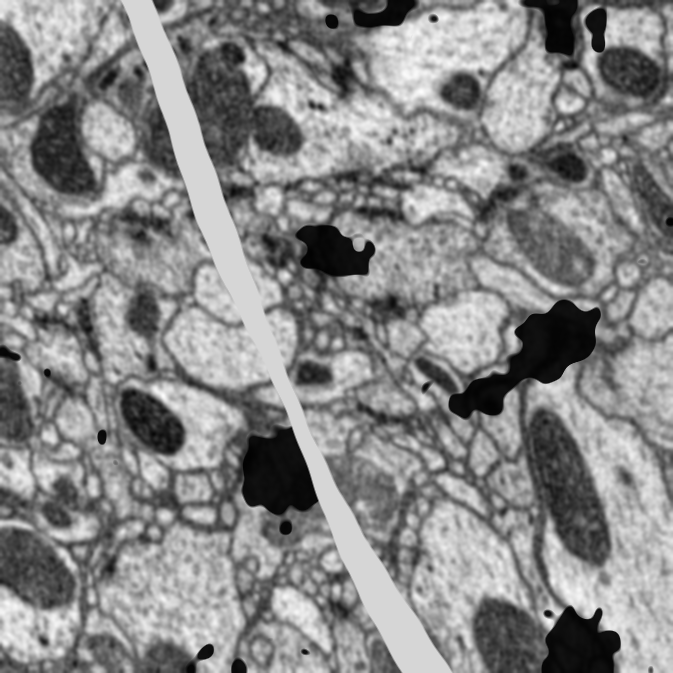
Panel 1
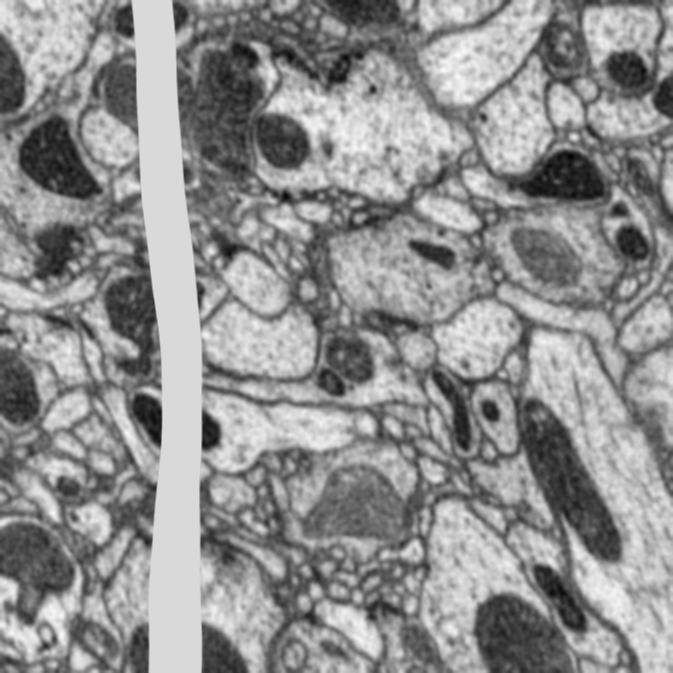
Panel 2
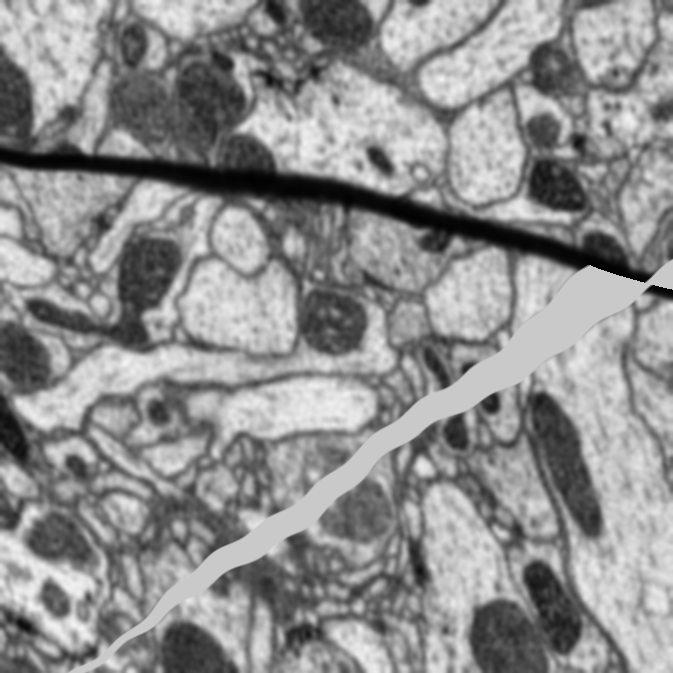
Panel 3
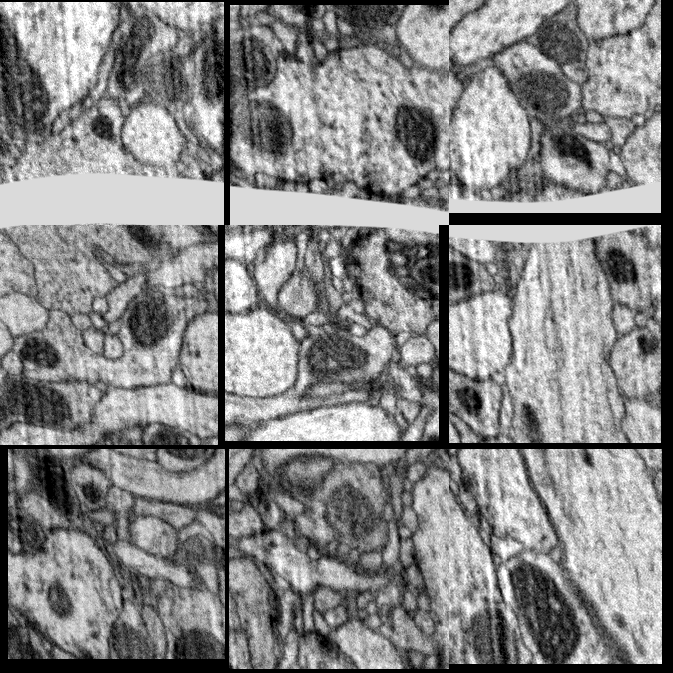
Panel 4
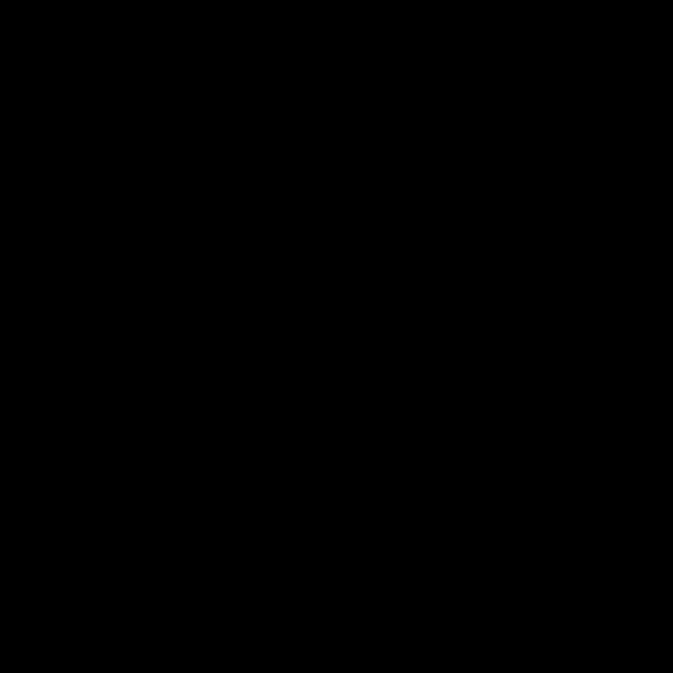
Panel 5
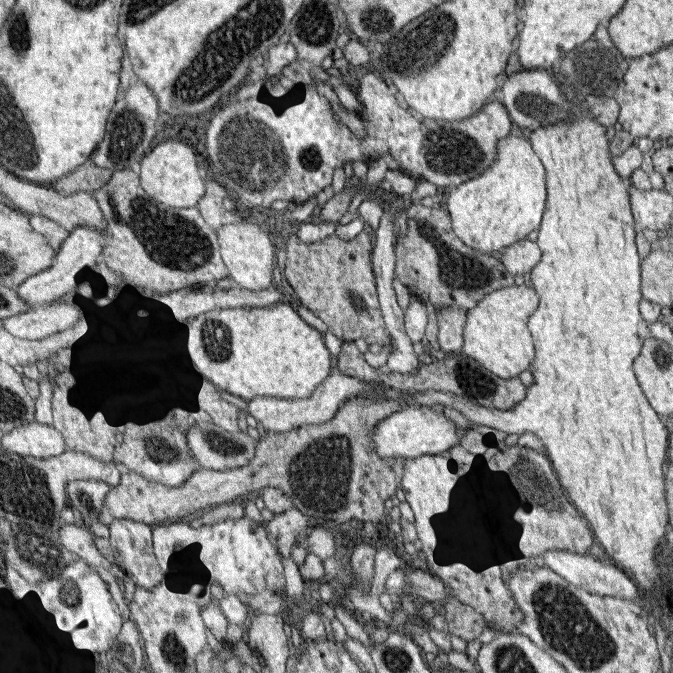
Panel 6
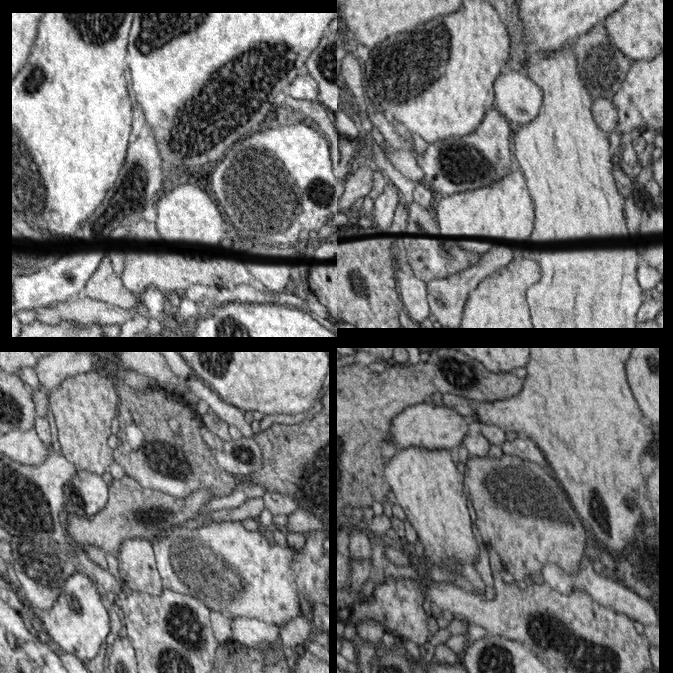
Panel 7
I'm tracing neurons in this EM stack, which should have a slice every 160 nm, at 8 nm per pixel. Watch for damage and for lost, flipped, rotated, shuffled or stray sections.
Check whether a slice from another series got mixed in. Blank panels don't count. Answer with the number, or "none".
none

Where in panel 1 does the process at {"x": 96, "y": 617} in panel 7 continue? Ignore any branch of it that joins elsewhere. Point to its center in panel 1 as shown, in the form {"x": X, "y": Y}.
{"x": 32, "y": 609}

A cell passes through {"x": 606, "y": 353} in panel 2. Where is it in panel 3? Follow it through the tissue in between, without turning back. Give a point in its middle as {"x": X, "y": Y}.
{"x": 652, "y": 398}

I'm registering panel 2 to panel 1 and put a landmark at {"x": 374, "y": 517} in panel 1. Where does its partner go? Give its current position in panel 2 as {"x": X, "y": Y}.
{"x": 382, "y": 524}

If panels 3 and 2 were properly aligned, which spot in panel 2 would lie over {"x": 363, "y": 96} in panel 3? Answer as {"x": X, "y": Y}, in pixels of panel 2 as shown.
{"x": 399, "y": 84}

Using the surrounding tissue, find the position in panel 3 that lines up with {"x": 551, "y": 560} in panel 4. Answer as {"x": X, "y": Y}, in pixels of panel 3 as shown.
{"x": 568, "y": 556}

